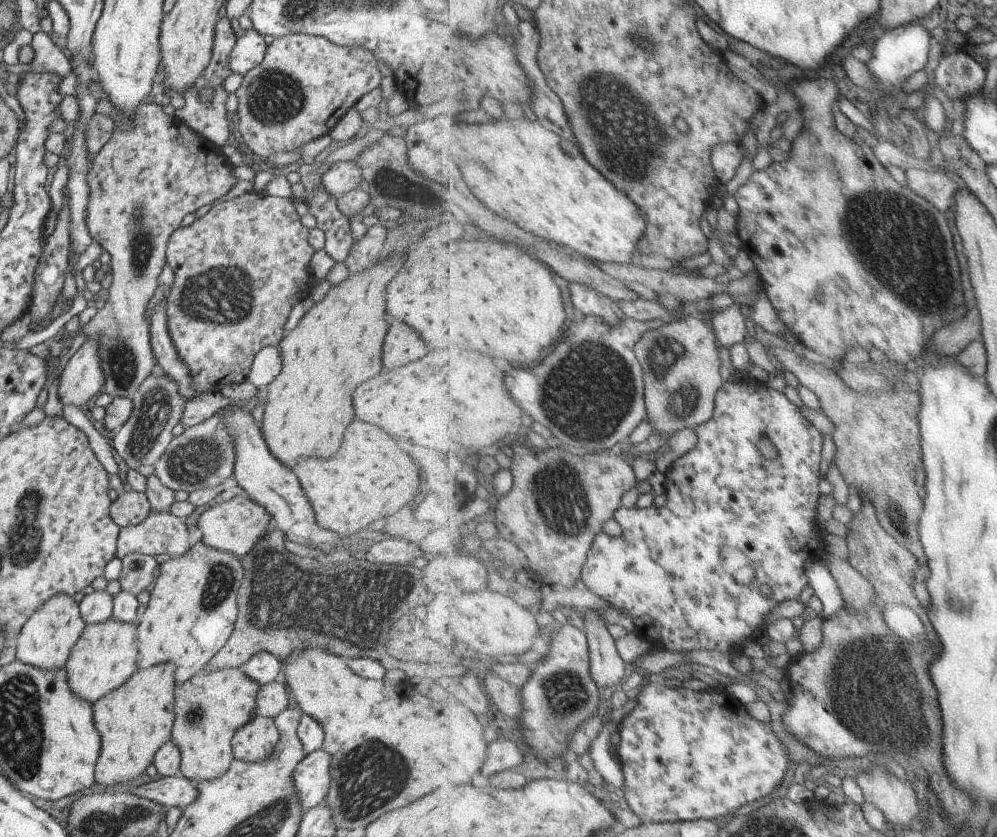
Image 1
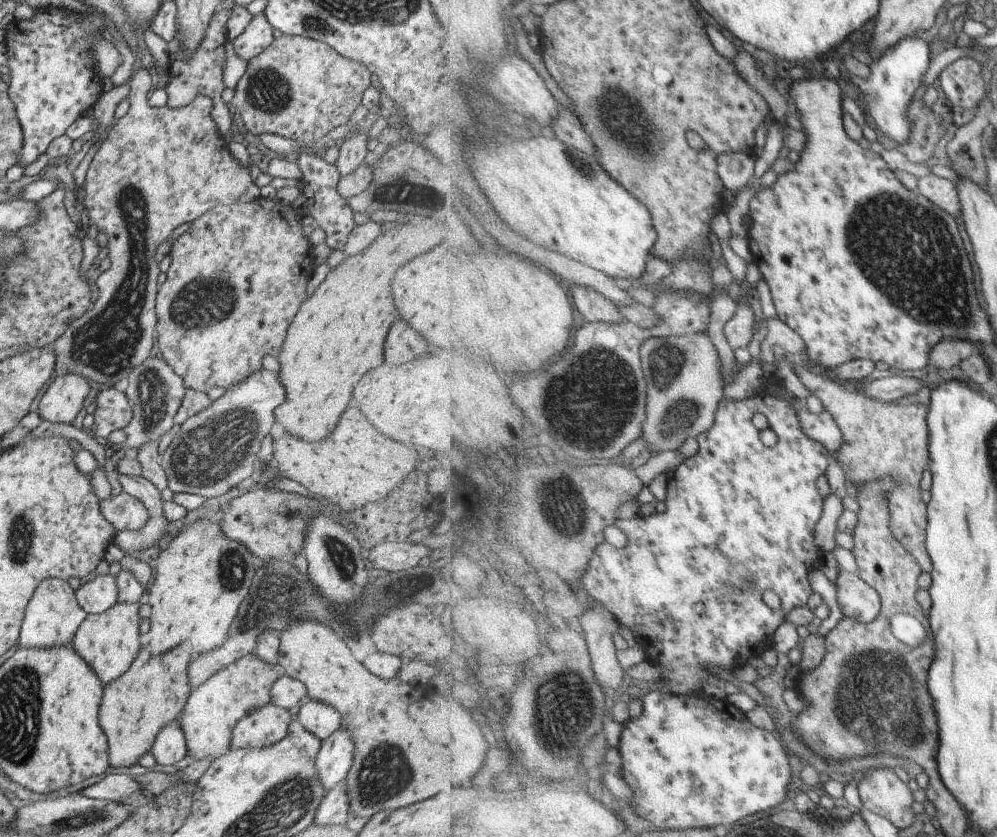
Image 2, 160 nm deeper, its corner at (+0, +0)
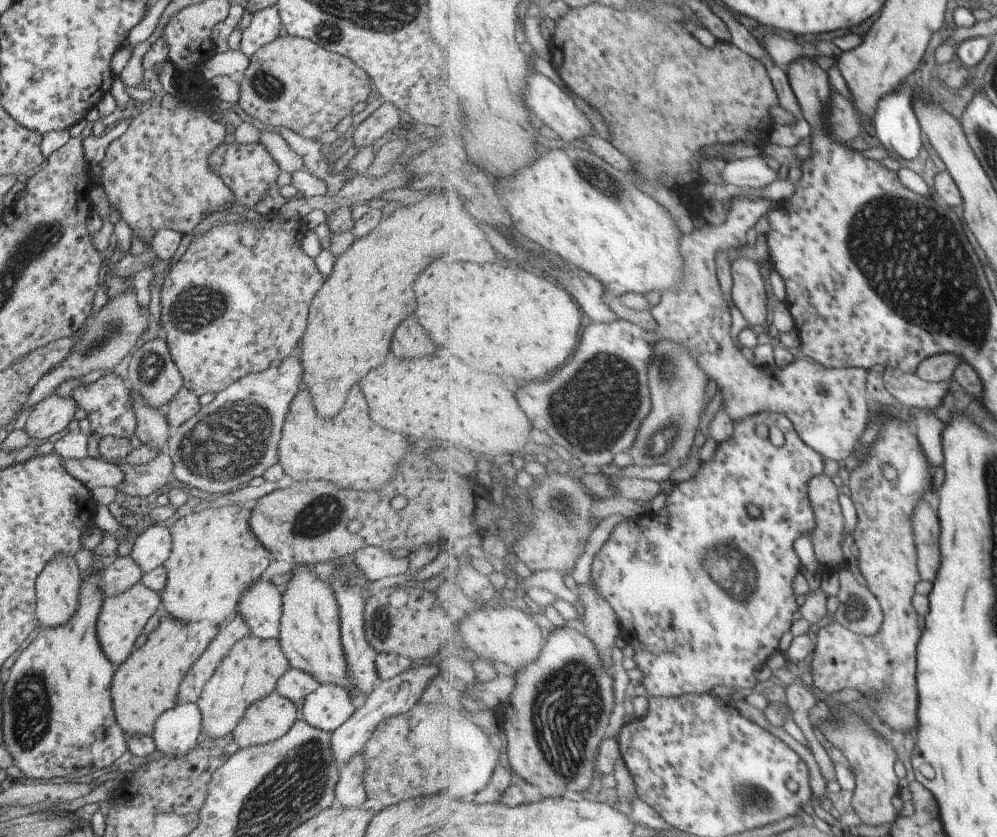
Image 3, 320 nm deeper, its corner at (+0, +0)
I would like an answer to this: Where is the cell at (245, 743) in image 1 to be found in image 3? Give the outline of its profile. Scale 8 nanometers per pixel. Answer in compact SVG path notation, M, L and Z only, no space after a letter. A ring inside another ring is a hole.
M274 690L245 709L227 741L235 742L239 749L265 744L285 734L295 718L295 704Z

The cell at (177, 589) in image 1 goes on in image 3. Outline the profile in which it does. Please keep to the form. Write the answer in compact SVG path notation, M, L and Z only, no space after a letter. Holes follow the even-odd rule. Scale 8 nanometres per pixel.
M221 502L209 509L200 506L193 512L185 511L170 526L171 546L167 558L162 562L165 567L166 581L160 595L160 608L169 616L177 616L181 622L191 622L193 616L219 616L227 618L237 604L239 594L255 579L259 579L269 560L267 549L250 532L248 518L250 510L238 507L233 502ZM219 582L223 588L215 588Z

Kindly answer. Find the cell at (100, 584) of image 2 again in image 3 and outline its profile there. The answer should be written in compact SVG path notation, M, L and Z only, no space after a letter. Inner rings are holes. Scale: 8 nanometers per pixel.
M129 555L118 556L99 574L98 591L102 594L102 602L107 597L127 590L142 577L140 568Z

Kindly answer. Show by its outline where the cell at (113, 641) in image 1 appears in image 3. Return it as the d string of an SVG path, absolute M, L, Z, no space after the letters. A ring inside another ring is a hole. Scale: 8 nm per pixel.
M140 580L127 590L103 600L96 620L96 635L98 646L101 647L105 656L109 658L111 664L119 664L129 656L137 636L142 633L143 626L145 626L149 617L155 614L155 610L159 610L159 608L160 595L145 588Z

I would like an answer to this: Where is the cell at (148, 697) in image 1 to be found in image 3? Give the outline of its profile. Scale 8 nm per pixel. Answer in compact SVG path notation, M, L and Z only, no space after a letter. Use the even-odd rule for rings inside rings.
M161 616L157 628L147 636L143 646L133 652L112 674L110 699L115 720L125 737L133 734L150 735L156 718L165 710L174 707L176 690L191 668L193 660L201 656L211 638L217 634L217 628L209 622L181 624L175 618Z

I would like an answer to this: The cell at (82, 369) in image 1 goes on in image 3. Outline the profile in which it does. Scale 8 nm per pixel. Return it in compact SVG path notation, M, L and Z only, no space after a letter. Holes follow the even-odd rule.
M51 394L32 406L23 430L30 439L37 438L45 442L49 440L49 436L61 432L72 421L75 407L72 396L61 398Z

